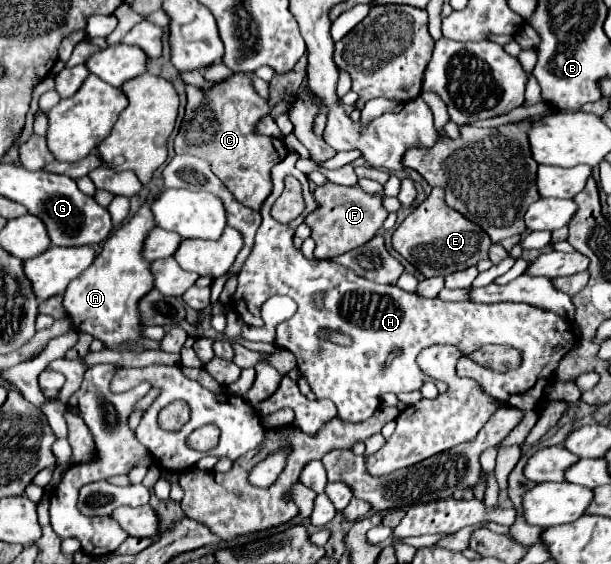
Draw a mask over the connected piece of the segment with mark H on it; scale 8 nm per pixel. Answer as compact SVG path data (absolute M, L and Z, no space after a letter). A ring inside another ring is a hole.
M289 152L277 166L273 166L271 170L271 178L273 178L273 190L269 194L269 198L265 198L263 206L261 206L261 226L257 230L255 236L255 246L249 254L249 258L245 260L241 272L239 272L239 286L237 292L233 294L233 308L235 312L241 316L241 320L249 326L263 326L261 320L261 306L265 300L269 300L275 294L281 296L289 296L297 302L297 312L293 318L285 320L277 326L277 344L283 346L285 350L293 352L297 356L297 368L301 370L301 374L309 380L309 386L313 390L313 394L317 396L317 400L329 398L339 412L339 418L345 422L363 422L369 416L373 416L375 408L379 408L379 398L383 392L413 392L419 390L423 386L423 382L433 380L427 374L423 374L423 370L417 364L417 356L425 346L433 346L433 344L455 344L459 346L465 354L473 354L475 350L479 350L485 344L509 344L513 348L517 348L521 352L521 366L515 370L507 370L507 372L495 372L491 368L485 368L483 364L471 360L469 356L463 356L457 364L457 376L467 376L477 380L485 392L489 392L493 398L497 398L501 404L505 406L517 406L525 412L523 422L499 444L499 446L513 446L513 444L523 444L527 434L531 432L531 428L535 426L535 422L539 420L537 414L537 406L541 404L541 400L545 398L545 388L553 382L553 372L559 364L559 360L575 346L575 334L571 330L571 324L561 320L557 314L533 308L529 304L515 304L515 302L501 302L501 304L475 304L475 302L443 302L439 298L425 298L419 296L415 292L405 292L399 286L385 286L385 284L377 284L371 280L365 280L361 276L357 276L353 270L339 266L331 260L307 260L299 250L293 248L293 232L295 228L303 222L303 218L317 208L317 202L313 200L309 186L307 186L307 178L303 172L299 172L295 168L295 162L299 160L299 154ZM285 176L295 176L301 182L303 188L303 200L305 200L305 210L299 214L299 218L291 220L289 224L281 224L277 220L271 218L269 210L273 206L273 202L281 196L283 192L283 178ZM315 294L323 294L323 304L317 306L315 304ZM321 328L331 328L331 330L339 330L345 332L353 338L353 346L345 348L345 346L337 346L331 342L323 342L319 338L319 330ZM399 350L401 354L389 364L389 368L383 368L383 362L387 360L387 356L391 352Z

